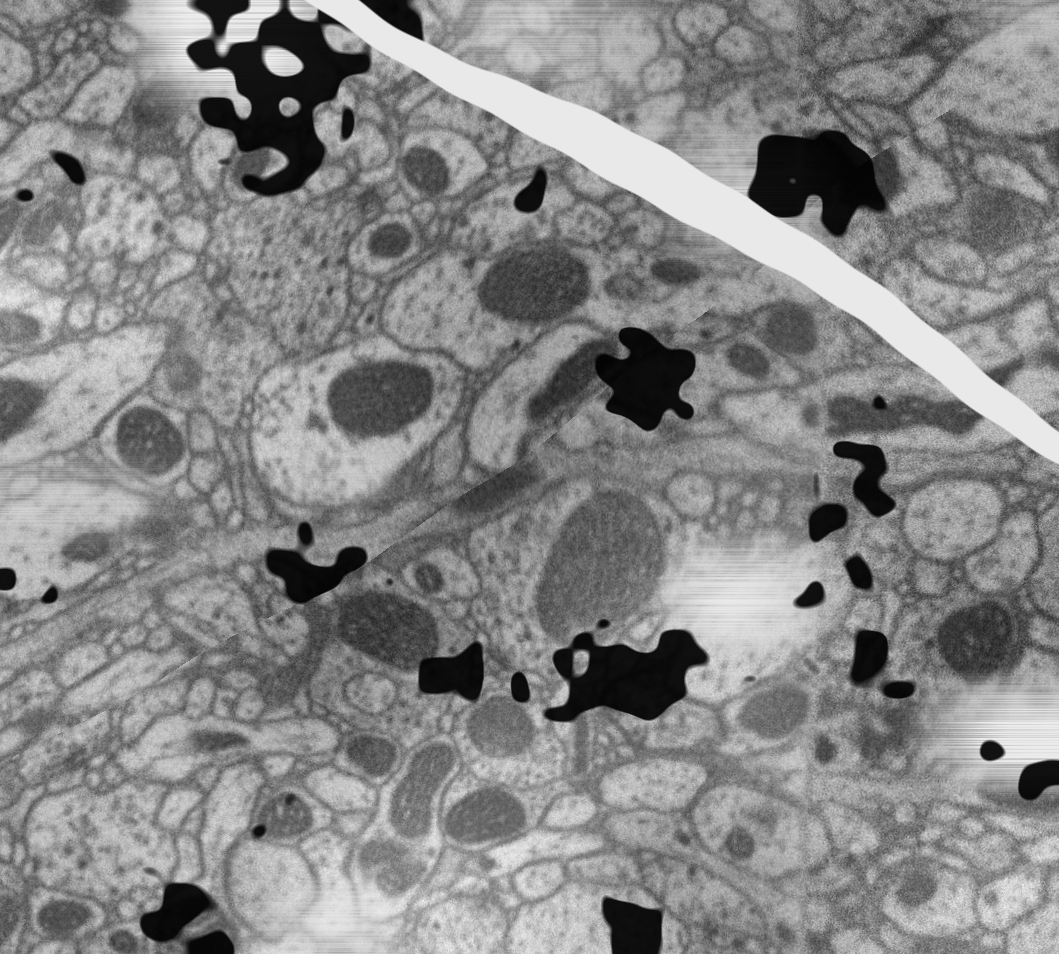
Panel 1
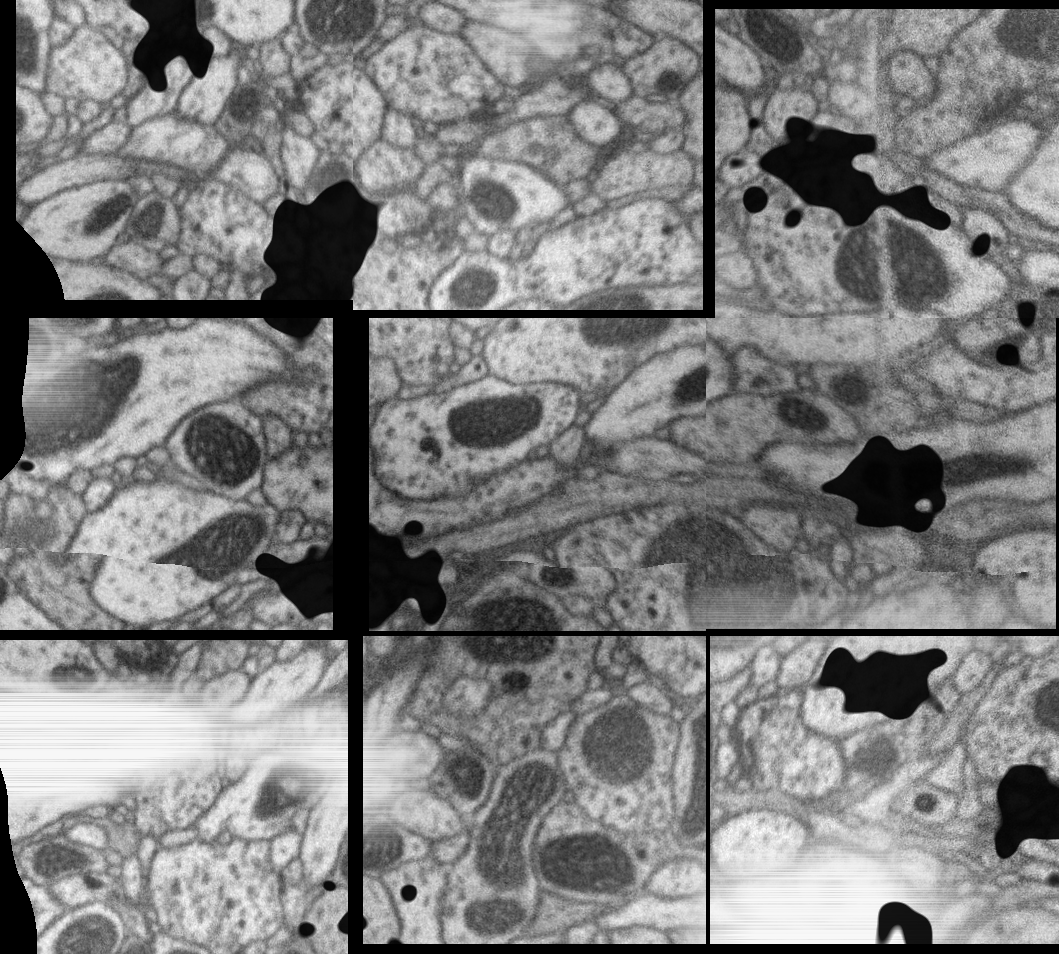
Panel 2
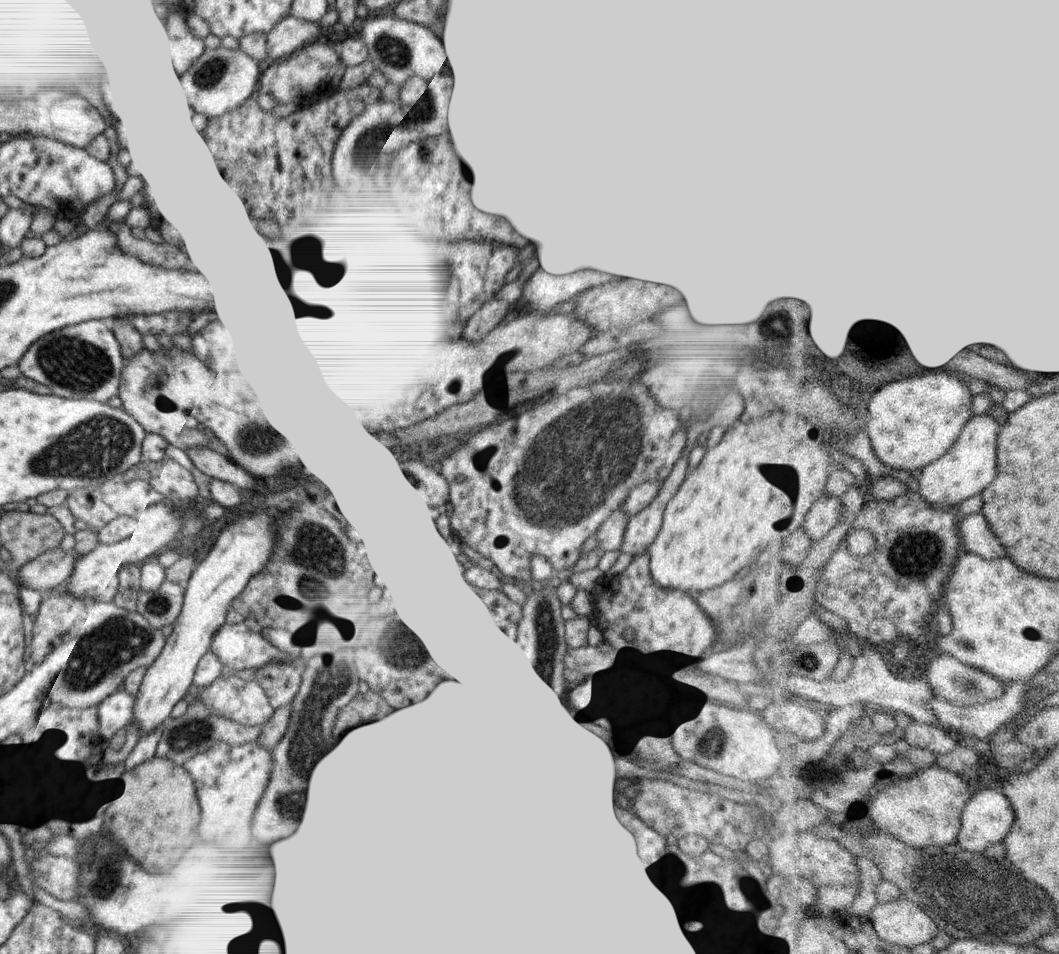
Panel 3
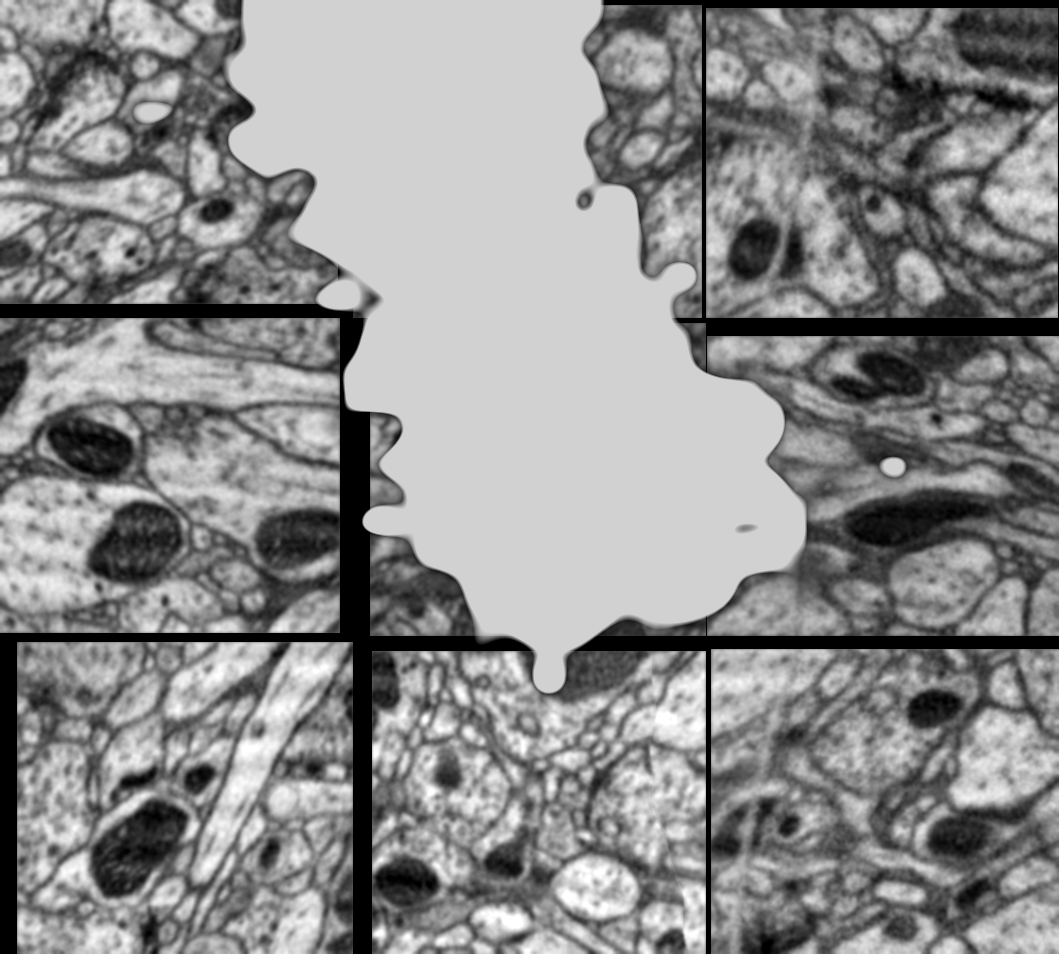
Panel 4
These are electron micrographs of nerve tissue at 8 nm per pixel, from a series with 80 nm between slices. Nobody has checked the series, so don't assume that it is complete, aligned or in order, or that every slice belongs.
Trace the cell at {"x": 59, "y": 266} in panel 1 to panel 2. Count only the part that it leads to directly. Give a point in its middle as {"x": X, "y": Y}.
{"x": 141, "y": 262}

